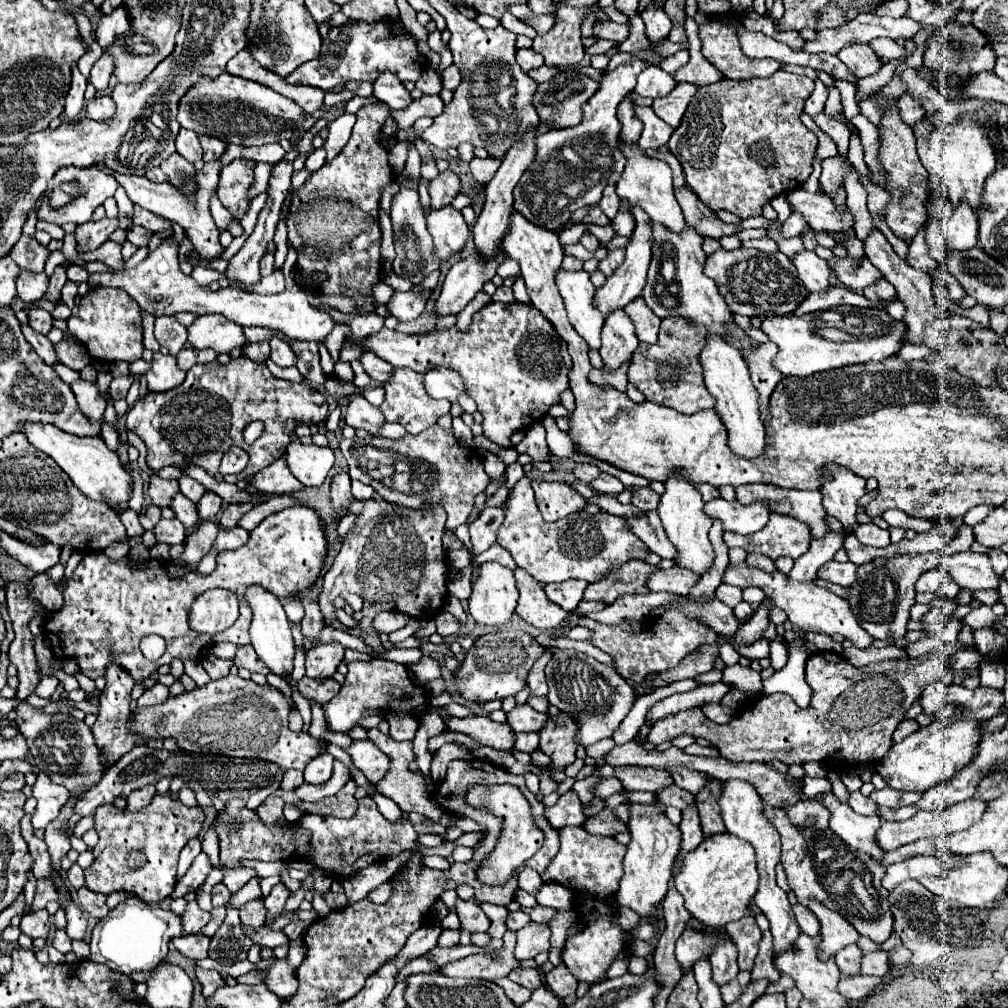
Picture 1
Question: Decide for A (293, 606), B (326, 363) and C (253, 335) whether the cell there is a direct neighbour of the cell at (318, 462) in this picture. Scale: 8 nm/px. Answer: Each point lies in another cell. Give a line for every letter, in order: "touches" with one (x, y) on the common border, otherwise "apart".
A: apart
B: apart
C: apart

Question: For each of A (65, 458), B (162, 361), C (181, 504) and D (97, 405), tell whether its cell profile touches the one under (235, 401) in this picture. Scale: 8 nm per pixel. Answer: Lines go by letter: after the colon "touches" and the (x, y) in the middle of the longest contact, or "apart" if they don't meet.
A: apart
B: touches (171, 388)
C: apart
D: apart

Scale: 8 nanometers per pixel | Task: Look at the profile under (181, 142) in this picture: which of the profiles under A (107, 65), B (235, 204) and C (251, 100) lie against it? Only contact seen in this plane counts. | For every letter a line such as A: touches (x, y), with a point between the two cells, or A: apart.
A: apart
B: apart
C: touches (190, 128)

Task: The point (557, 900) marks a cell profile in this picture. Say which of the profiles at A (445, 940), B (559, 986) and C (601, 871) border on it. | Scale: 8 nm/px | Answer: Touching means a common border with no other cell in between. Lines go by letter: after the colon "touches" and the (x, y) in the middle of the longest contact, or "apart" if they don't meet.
A: apart
B: apart
C: touches (564, 888)

